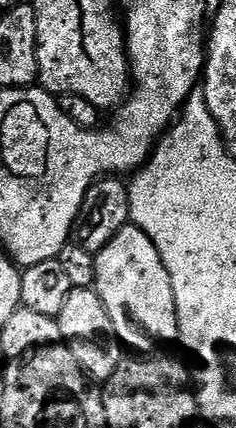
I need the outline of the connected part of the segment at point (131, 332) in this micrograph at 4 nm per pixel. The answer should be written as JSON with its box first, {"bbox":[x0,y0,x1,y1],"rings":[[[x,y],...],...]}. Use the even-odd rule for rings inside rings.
{"bbox":[93,224,179,352],"rings":[[[128,224],[95,255],[97,276],[93,287],[99,295],[119,341],[131,352],[151,352],[158,342],[175,342],[179,337],[177,304],[169,272],[149,236],[141,228]]]}

